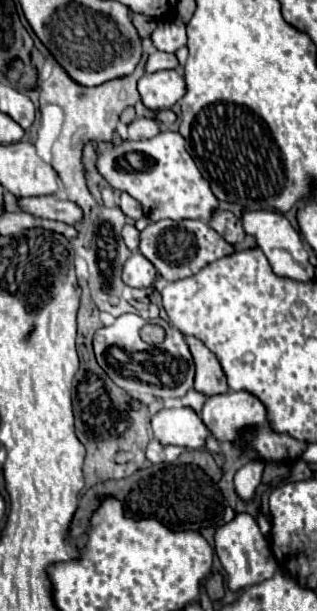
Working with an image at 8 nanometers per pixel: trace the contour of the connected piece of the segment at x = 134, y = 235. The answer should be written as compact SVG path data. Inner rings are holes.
M127 223L127 225L123 227L121 235L123 235L123 239L125 239L125 243L127 243L127 247L129 247L131 251L137 251L137 249L139 249L139 231L135 229L135 225Z

